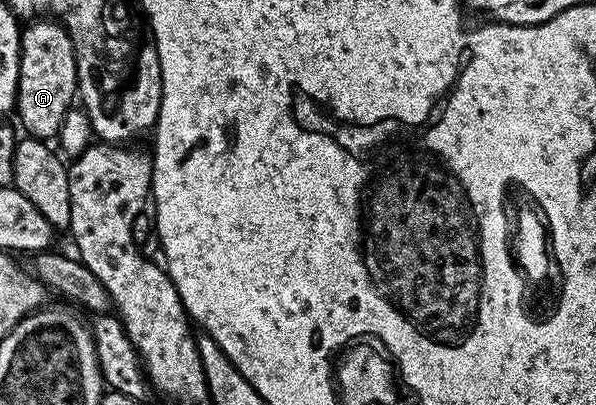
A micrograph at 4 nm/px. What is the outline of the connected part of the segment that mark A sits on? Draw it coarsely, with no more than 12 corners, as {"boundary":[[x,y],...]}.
{"boundary":[[56,21],[21,33],[16,118],[49,141],[77,95],[73,42]]}

